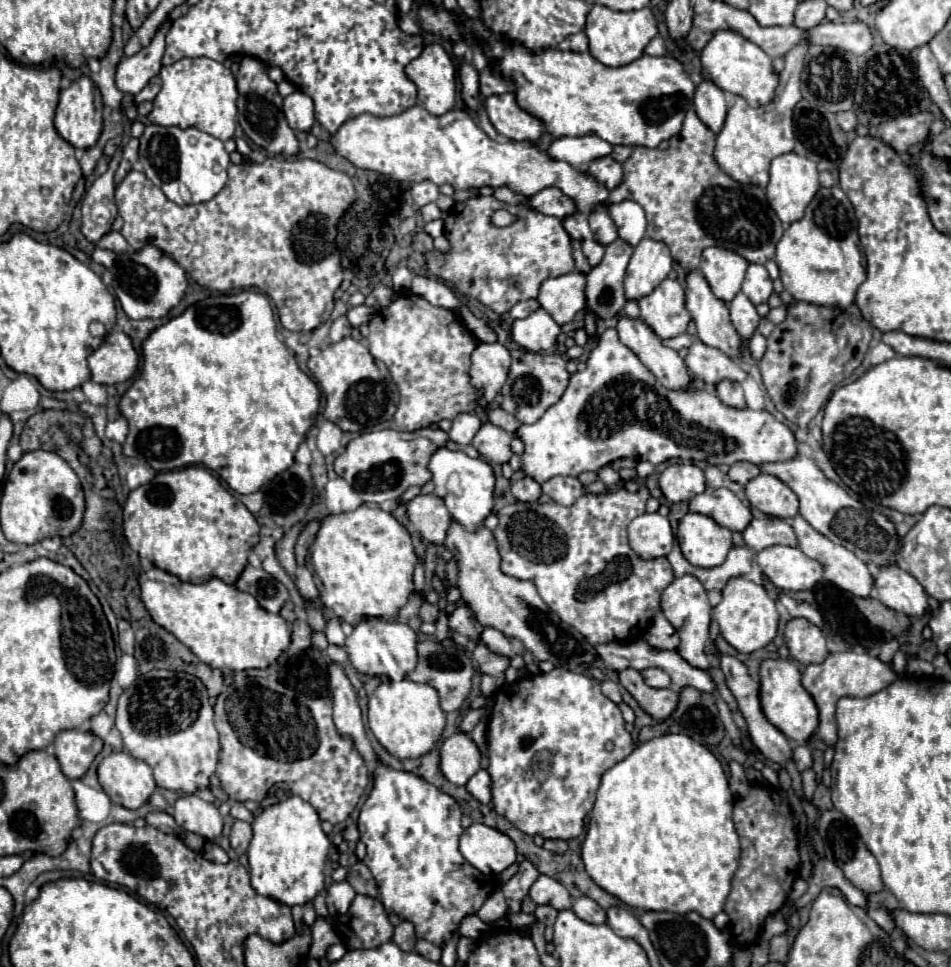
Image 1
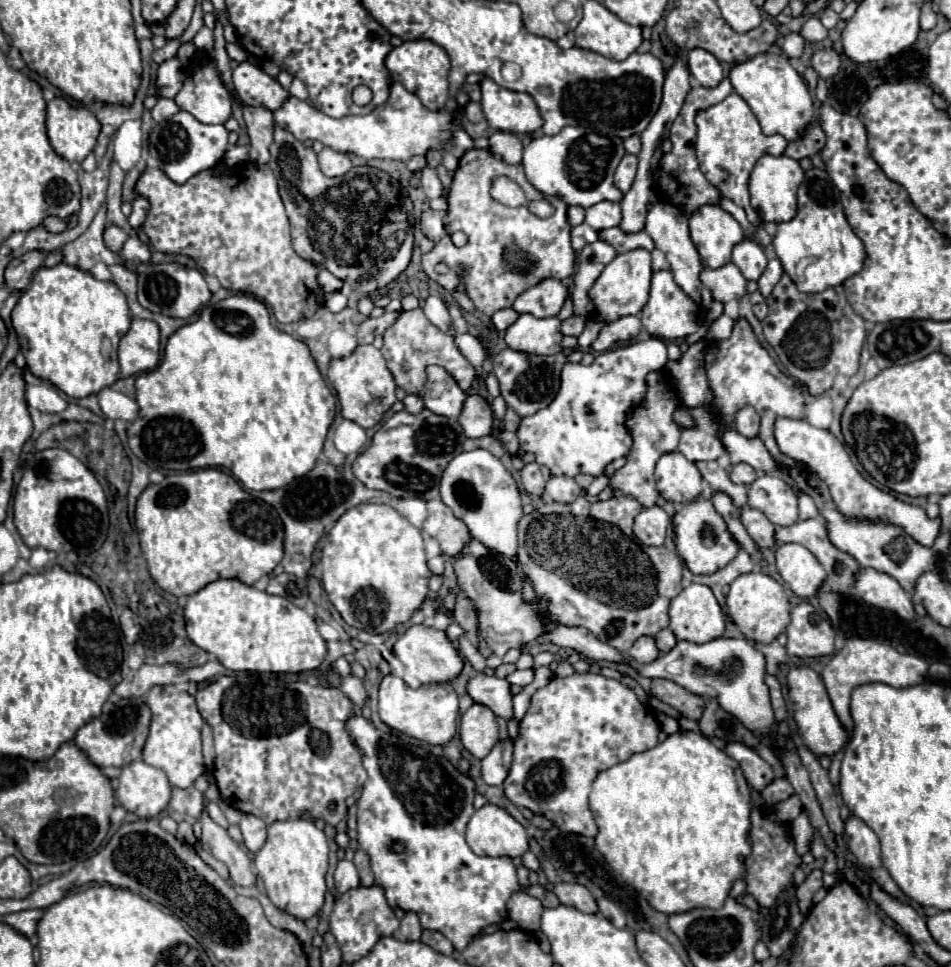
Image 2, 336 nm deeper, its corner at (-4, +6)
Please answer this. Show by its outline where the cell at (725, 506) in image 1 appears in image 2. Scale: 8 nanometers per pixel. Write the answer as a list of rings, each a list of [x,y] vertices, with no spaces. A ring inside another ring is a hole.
[[[740,508],[740,520],[746,526],[748,534],[752,536],[752,540],[760,546],[760,548],[768,548],[774,546],[774,530],[776,526],[764,516],[764,512],[754,510],[754,508]]]

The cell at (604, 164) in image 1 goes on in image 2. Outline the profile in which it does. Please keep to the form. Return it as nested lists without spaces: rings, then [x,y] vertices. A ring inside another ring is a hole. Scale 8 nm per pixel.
[[[626,154],[618,168],[616,168],[616,174],[614,174],[614,184],[626,194],[632,186],[632,180],[636,176],[636,170],[638,170],[638,156],[632,156],[632,154]]]

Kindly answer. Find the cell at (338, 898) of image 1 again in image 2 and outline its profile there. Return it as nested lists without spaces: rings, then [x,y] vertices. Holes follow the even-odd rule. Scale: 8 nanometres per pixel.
[[[340,860],[340,862],[338,862],[336,872],[334,872],[334,884],[336,884],[338,894],[344,894],[344,892],[360,886],[356,866],[354,866],[350,860]]]

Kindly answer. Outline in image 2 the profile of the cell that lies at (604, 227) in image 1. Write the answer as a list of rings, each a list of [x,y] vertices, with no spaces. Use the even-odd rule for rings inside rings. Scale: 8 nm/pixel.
[[[598,202],[586,210],[586,224],[596,232],[618,226],[622,222],[622,210],[618,202]]]

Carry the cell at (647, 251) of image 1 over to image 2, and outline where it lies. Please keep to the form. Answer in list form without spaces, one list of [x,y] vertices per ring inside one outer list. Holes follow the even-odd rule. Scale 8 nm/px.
[[[636,248],[636,250],[630,250],[630,252],[618,254],[604,268],[602,276],[594,282],[594,288],[590,290],[590,298],[596,304],[596,312],[598,312],[598,316],[602,316],[600,320],[614,322],[622,316],[638,314],[648,300],[650,280],[652,280],[652,256],[650,256],[648,250]]]

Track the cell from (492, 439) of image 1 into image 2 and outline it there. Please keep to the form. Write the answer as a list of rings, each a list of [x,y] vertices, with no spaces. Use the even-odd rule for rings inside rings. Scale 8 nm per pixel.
[[[468,396],[458,418],[466,438],[484,438],[492,434],[492,410],[480,396]]]

